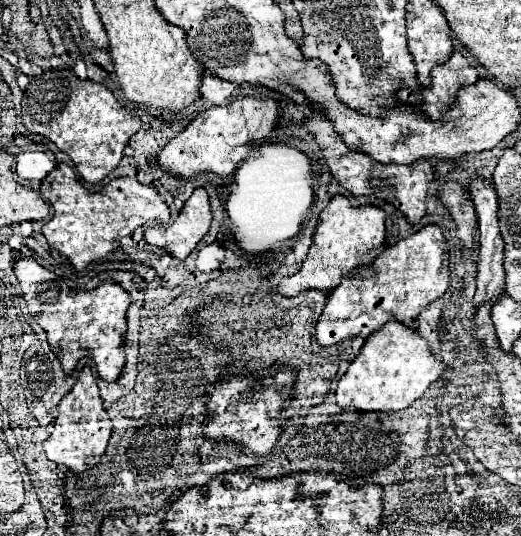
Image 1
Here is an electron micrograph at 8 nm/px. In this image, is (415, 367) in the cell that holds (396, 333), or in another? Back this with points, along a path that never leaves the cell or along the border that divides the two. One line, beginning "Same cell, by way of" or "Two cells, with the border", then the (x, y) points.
Same cell, by way of (404, 351)

